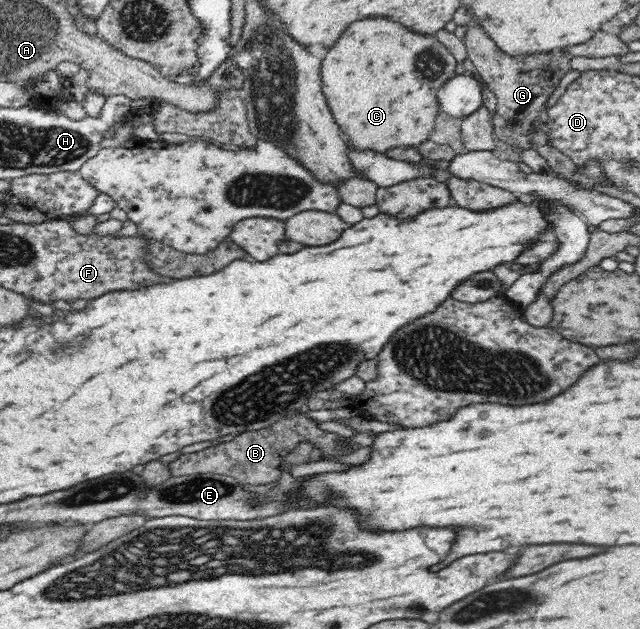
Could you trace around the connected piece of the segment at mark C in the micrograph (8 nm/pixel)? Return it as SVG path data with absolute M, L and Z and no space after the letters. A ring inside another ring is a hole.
M366 16L348 26L321 60L322 90L336 122L352 138L352 147L383 153L392 147L418 145L426 138L438 116L437 90L456 75L456 63L450 49L432 34L418 34L392 16Z

